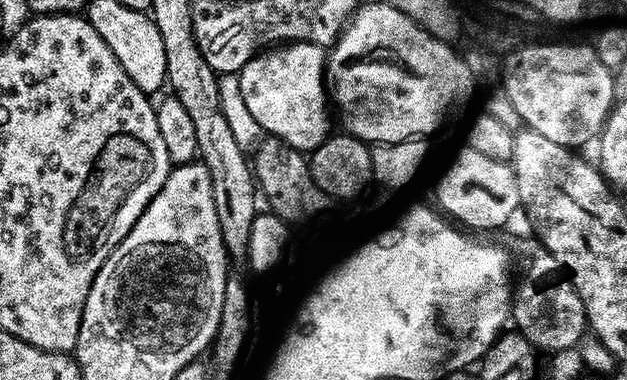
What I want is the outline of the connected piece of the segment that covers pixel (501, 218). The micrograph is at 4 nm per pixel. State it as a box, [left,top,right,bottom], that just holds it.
[436,148,521,231]

